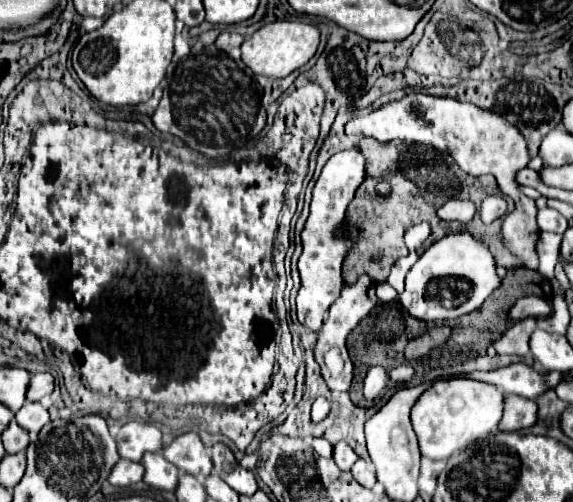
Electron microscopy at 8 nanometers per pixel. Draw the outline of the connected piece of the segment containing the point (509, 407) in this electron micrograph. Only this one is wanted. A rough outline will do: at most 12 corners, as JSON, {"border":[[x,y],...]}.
{"border":[[505,395],[501,431],[535,425],[537,405],[531,399]]}

